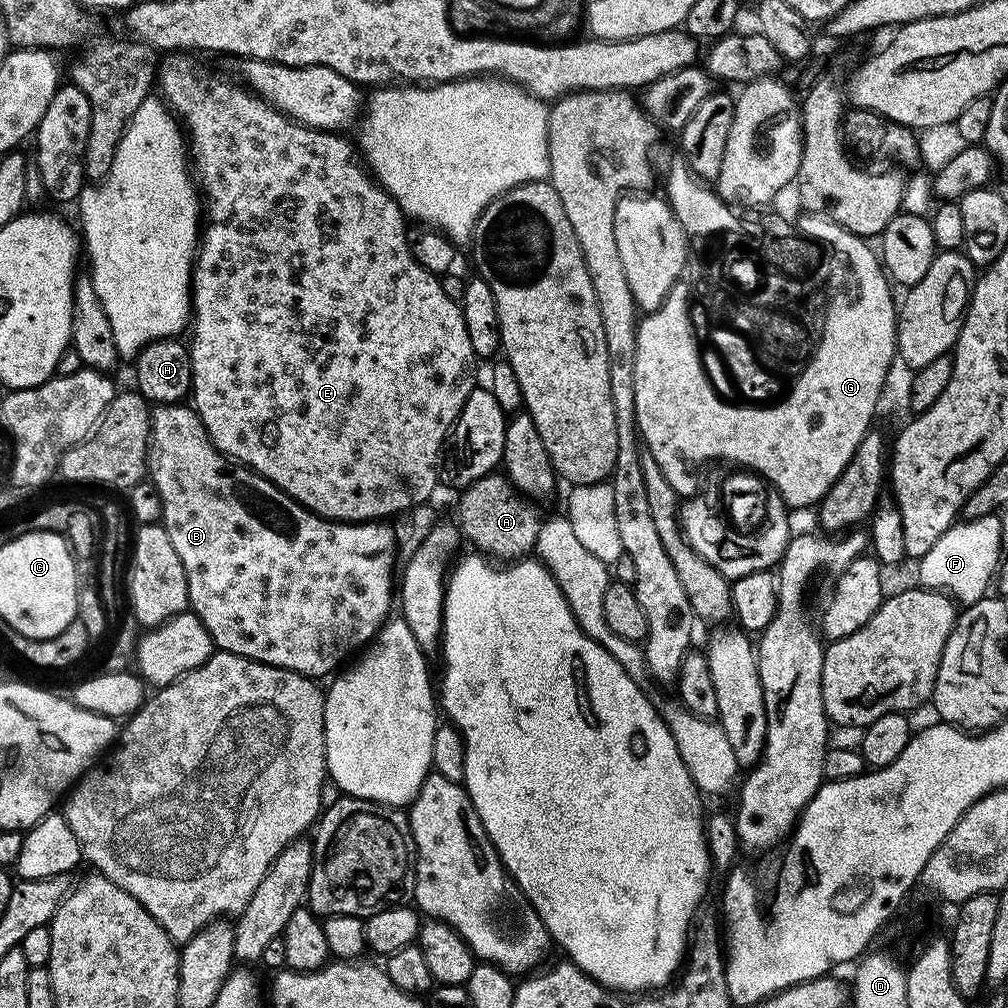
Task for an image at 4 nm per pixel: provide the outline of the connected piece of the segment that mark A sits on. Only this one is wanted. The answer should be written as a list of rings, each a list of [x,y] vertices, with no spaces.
[[[494,471],[489,476],[478,478],[469,488],[463,489],[456,500],[456,517],[454,523],[460,530],[460,535],[465,541],[473,544],[477,553],[491,558],[496,562],[515,562],[525,559],[535,549],[538,542],[538,530],[542,523],[542,515],[535,503],[527,496],[521,494],[508,480],[507,476],[499,471]]]

